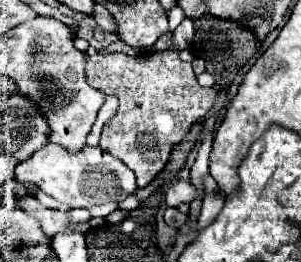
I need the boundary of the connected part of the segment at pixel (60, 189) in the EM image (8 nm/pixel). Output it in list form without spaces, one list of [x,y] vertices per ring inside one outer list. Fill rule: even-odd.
[[[44,144],[28,160],[16,166],[16,178],[20,182],[34,182],[52,198],[66,202],[72,208],[86,208],[92,216],[98,218],[112,214],[118,204],[138,188],[134,172],[130,172],[122,160],[106,154],[100,146],[84,146],[78,154],[66,154],[62,146]]]

